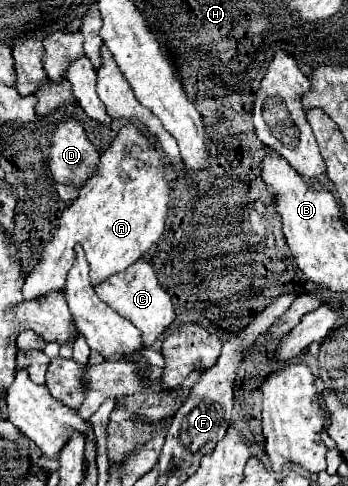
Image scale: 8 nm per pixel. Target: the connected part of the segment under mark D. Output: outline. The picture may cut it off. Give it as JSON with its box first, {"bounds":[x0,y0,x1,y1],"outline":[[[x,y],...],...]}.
{"bounds":[50,117,100,187],"outline":[[[66,117],[50,135],[50,173],[64,185],[82,187],[94,173],[100,153],[86,139],[80,121]]]}

